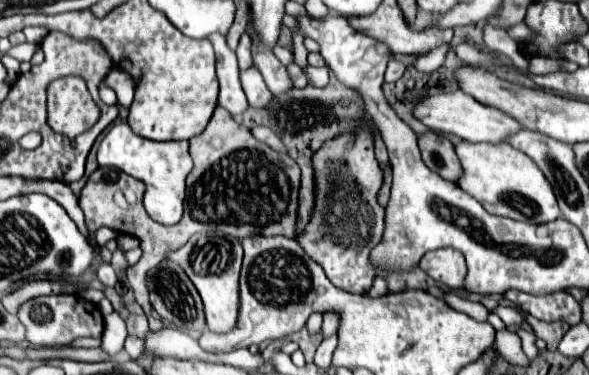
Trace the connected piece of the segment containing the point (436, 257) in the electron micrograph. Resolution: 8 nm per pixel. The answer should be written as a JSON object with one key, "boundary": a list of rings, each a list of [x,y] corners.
{"boundary":[[[452,248],[424,254],[420,260],[420,268],[438,284],[452,290],[460,290],[464,286],[464,278],[468,272],[464,256]]]}

